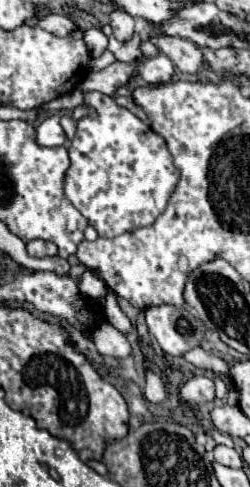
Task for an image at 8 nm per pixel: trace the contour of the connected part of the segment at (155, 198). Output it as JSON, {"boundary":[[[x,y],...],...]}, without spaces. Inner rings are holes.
{"boundary":[[[87,92],[83,104],[93,108],[97,116],[85,116],[77,122],[77,134],[69,146],[71,166],[65,174],[65,196],[87,218],[101,238],[115,238],[127,230],[151,224],[165,210],[167,200],[179,180],[179,172],[173,166],[173,158],[165,146],[165,140],[127,108],[119,106],[111,96]]]}

